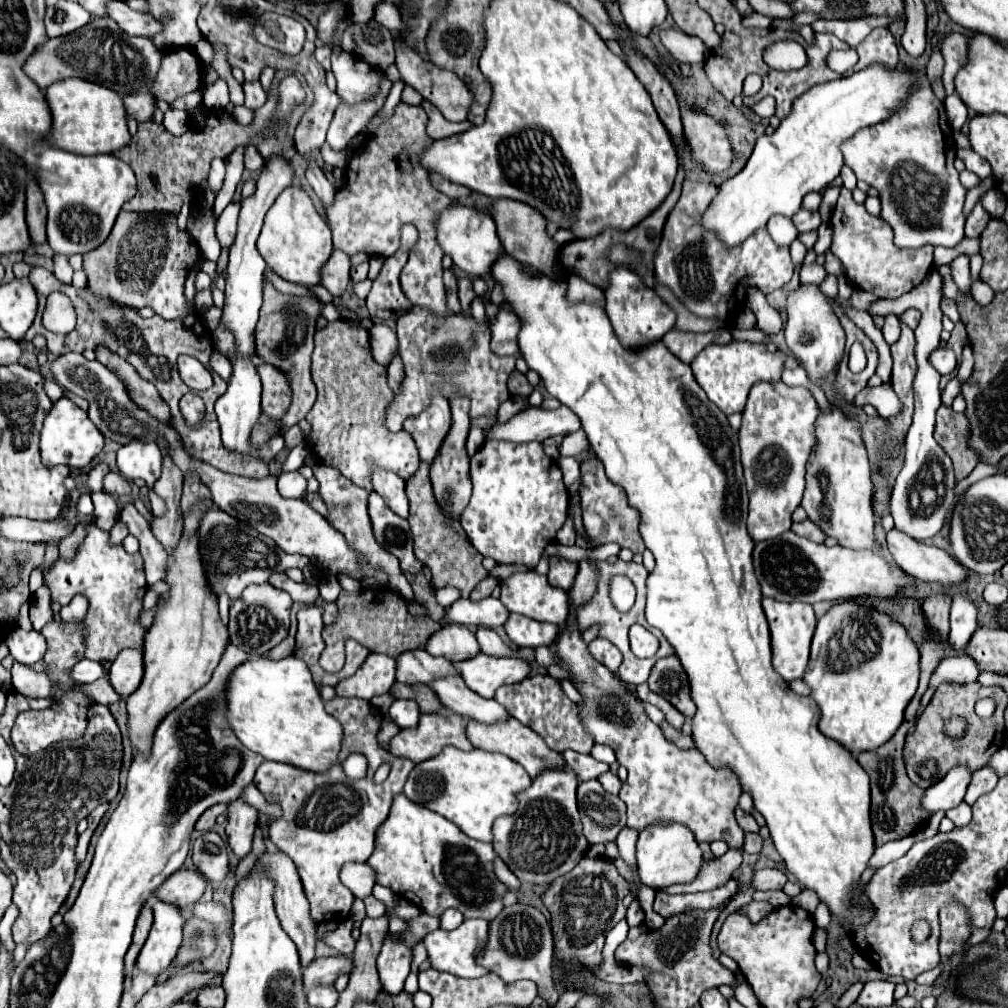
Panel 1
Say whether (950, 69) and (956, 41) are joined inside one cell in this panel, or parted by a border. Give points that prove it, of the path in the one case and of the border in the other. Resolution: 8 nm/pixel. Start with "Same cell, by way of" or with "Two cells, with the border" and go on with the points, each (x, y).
Same cell, by way of (947, 50)

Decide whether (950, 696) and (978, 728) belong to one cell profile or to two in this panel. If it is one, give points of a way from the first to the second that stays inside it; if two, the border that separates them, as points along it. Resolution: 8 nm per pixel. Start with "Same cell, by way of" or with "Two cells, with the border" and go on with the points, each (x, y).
Same cell, by way of (964, 710)

